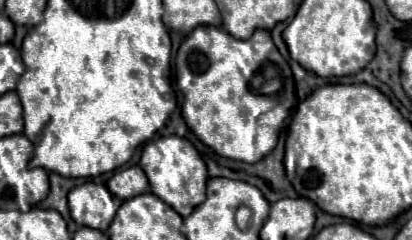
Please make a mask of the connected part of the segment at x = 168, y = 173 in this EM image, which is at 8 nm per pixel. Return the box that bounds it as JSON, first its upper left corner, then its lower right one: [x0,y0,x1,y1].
[140,135,208,217]

